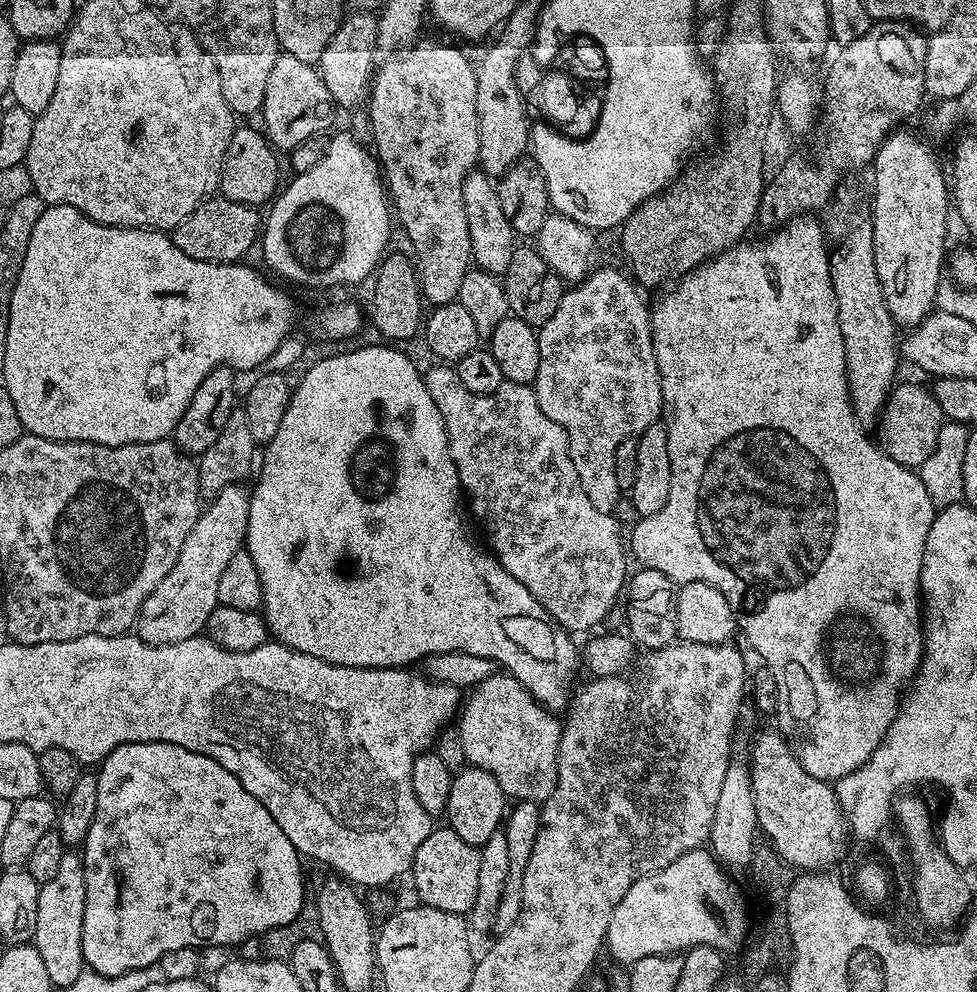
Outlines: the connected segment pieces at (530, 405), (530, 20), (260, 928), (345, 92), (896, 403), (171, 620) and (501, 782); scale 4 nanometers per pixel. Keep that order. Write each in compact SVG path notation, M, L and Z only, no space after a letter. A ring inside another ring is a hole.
M444 362L433 363L433 368L429 372L423 373L426 382L426 390L430 390L430 398L434 398L434 406L442 414L442 422L446 426L448 435L448 449L450 458L454 458L454 466L458 470L458 478L463 495L470 501L470 512L480 519L482 527L488 531L487 543L494 553L501 566L509 572L538 602L548 611L548 615L553 621L567 628L569 633L584 632L587 628L592 628L595 624L600 624L608 616L608 611L616 604L616 599L621 599L626 588L626 573L624 571L624 555L622 554L622 542L620 541L620 525L616 523L616 517L610 512L597 510L590 498L586 498L586 490L582 490L582 482L578 479L578 470L574 470L574 462L570 462L570 450L568 449L568 432L554 422L554 418L546 418L542 414L542 406L538 406L536 390L532 384L510 384L505 382L494 390L494 394L470 394L462 382L458 382L458 374L455 367Z
M517 3L512 13L503 21L504 29L500 32L500 40L494 41L476 64L480 143L478 164L485 174L493 178L503 176L517 162L523 161L530 148L530 109L525 93L514 78L514 70L516 59L525 55L526 49L533 43L537 19L537 5Z
M142 742L118 746L98 765L95 773L98 782L98 802L94 810L94 822L82 845L82 859L86 874L86 910L82 918L82 954L89 969L102 976L121 975L126 971L137 971L158 962L167 951L183 947L197 950L208 944L237 946L251 936L259 937L271 928L290 923L304 908L304 872L300 869L302 857L290 838L282 834L282 826L274 822L270 810L242 786L242 782L226 766L214 762L201 752L186 750L186 746L174 746L166 742Z
M356 12L345 15L341 19L338 30L326 42L326 50L322 50L322 58L318 71L322 82L326 82L326 90L330 90L330 98L337 109L352 108L369 95L370 85L374 79L374 69L377 67L378 38L377 17L368 12Z
M897 383L888 394L888 401L884 403L882 421L884 420L883 450L894 462L916 470L930 454L934 454L934 446L938 446L938 430L946 417L942 406L934 398L934 394L920 384Z
M243 483L226 486L212 504L201 511L194 530L182 542L182 554L174 562L174 570L154 586L154 590L140 607L134 625L135 635L147 644L173 644L201 635L207 629L210 614L220 603L218 581L234 554L245 547L244 535L250 518L250 492Z
M497 674L486 678L481 684L471 689L472 696L463 701L459 713L460 732L458 738L462 742L464 759L471 767L481 768L494 778L498 778L498 786L502 786L505 797L513 801L535 800L543 802L554 794L554 786L558 782L558 746L560 745L561 721L549 712L543 704L534 699L531 692L522 686L513 676Z

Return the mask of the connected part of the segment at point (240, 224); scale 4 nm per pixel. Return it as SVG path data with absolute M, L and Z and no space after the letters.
M209 198L200 203L170 235L174 246L190 258L209 260L215 264L235 264L248 255L250 246L258 242L262 232L262 216L251 204L239 204L223 198Z

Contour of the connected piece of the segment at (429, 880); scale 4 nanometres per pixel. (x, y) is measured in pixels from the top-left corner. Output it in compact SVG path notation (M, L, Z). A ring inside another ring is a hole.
M447 826L433 827L432 833L418 846L410 869L412 884L420 895L419 903L425 908L437 908L447 912L471 913L474 898L478 894L478 866L480 848L470 842L462 842L458 834Z

